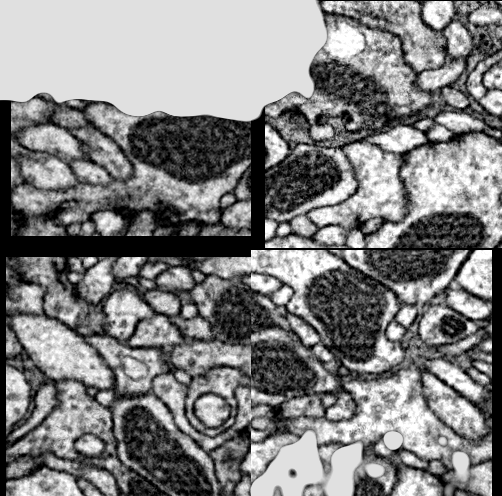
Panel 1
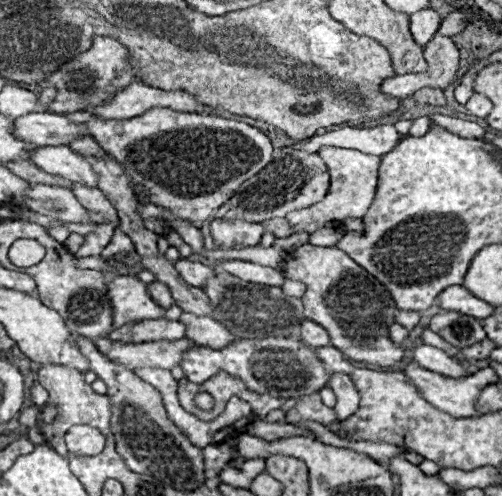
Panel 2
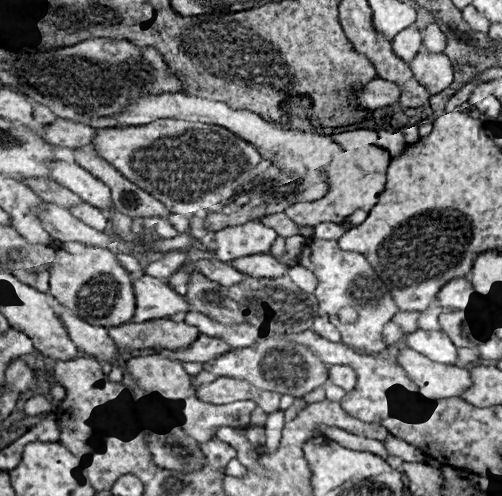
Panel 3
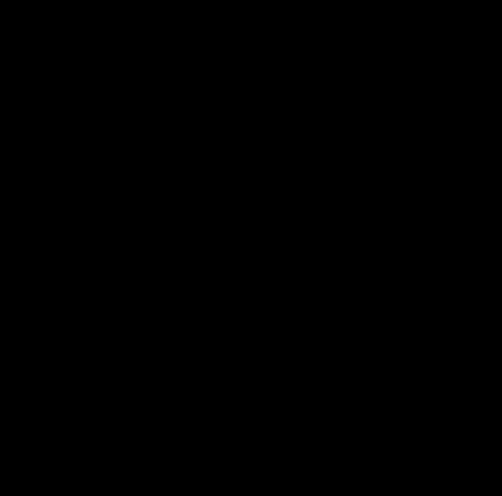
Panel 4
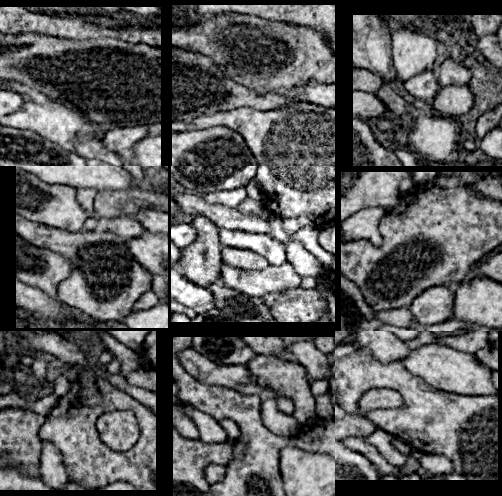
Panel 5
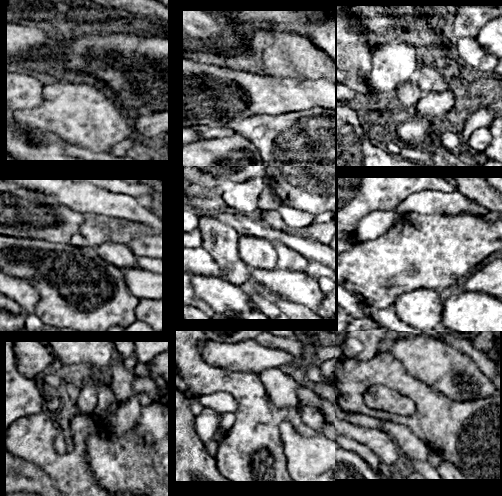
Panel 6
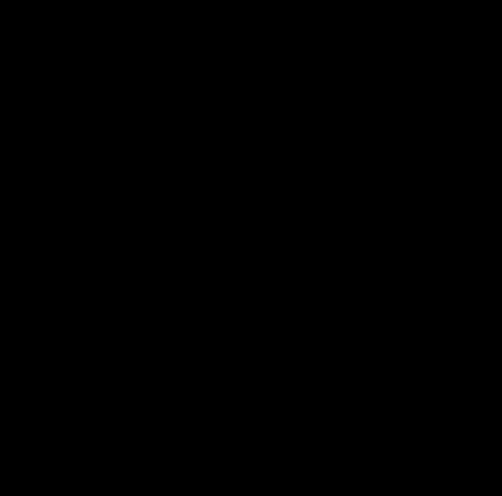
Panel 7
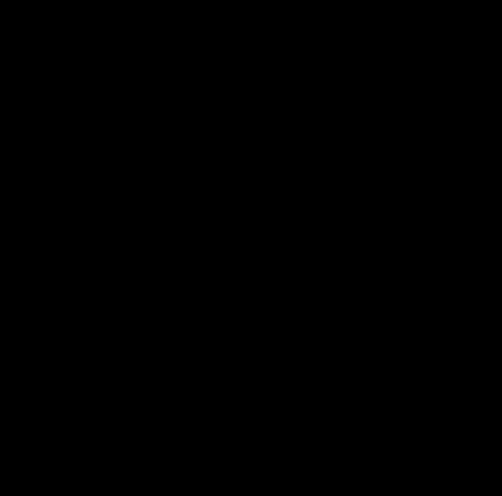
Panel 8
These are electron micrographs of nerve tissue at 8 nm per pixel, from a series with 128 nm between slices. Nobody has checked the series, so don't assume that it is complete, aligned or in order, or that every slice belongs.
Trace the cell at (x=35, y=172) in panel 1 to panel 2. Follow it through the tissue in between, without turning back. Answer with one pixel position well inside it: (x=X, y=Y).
(x=57, y=202)

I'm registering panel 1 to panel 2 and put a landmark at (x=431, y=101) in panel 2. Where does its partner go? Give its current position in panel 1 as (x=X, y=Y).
(x=444, y=101)

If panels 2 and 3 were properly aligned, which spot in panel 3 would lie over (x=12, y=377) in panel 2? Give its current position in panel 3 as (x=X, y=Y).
(x=24, y=372)

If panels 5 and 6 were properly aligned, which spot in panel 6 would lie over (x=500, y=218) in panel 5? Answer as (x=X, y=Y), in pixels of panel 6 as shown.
(x=497, y=224)

